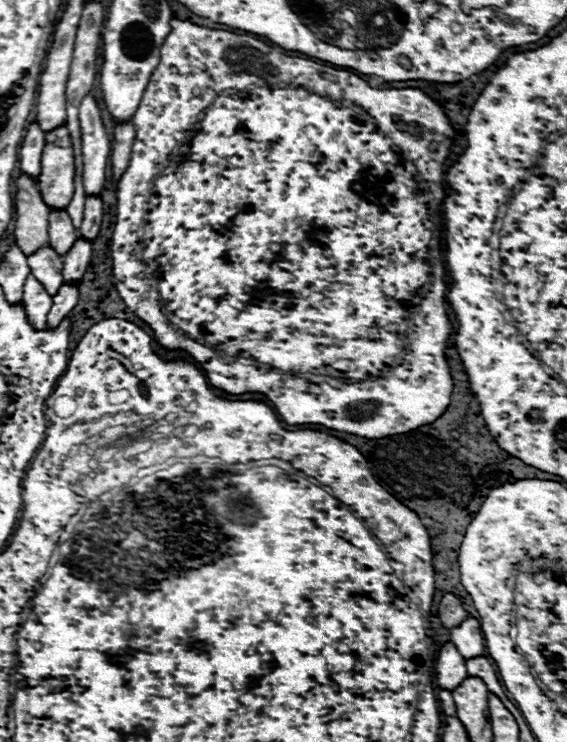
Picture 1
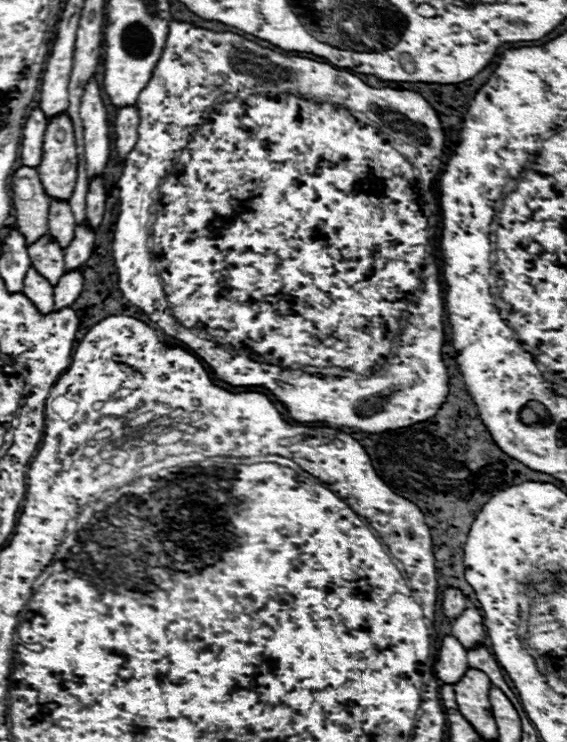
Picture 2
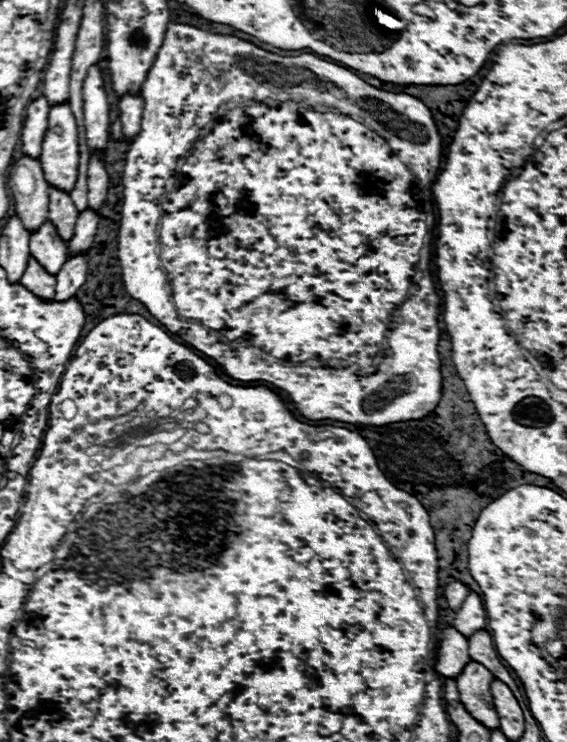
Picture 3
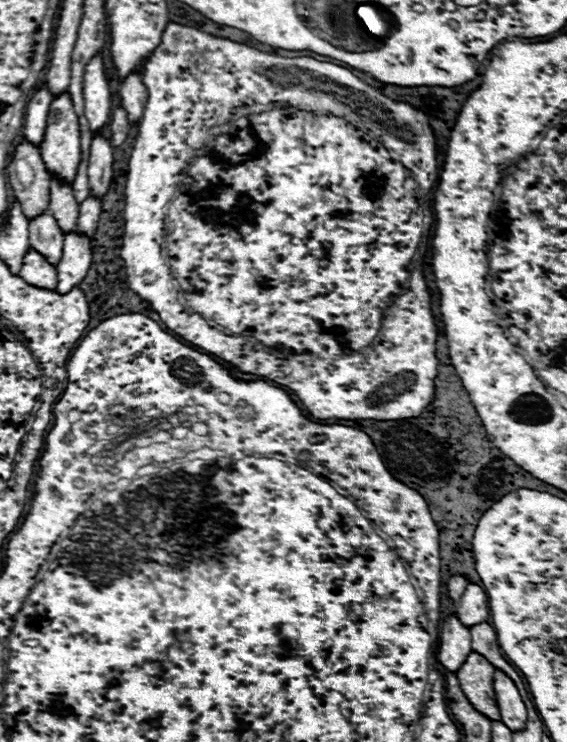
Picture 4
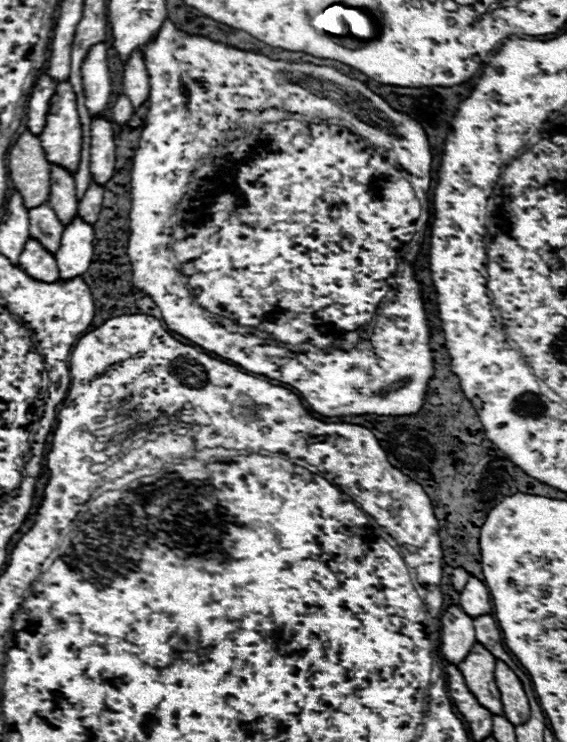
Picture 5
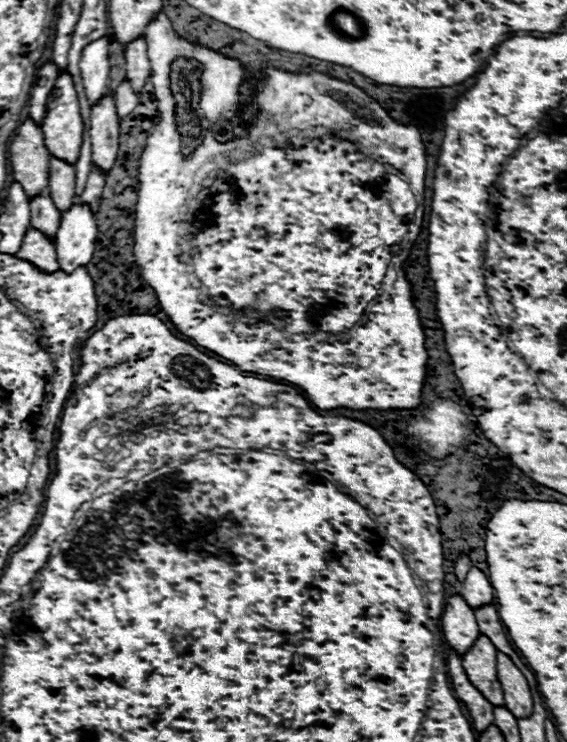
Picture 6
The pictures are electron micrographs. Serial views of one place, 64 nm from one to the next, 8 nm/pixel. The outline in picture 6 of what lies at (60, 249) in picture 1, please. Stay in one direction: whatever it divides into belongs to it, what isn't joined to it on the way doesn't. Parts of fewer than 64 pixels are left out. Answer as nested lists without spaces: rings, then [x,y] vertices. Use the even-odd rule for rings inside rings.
[[[50,156],[50,172],[48,172],[48,192],[52,194],[52,200],[56,202],[56,208],[60,212],[68,210],[68,206],[72,206],[72,202],[76,200],[76,192],[74,192],[74,166]]]

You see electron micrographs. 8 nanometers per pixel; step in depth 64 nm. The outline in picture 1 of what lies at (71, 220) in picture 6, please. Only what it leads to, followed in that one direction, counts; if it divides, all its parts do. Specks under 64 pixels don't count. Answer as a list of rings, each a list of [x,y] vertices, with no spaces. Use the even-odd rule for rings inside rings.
[[[62,284],[58,288],[58,292],[54,294],[54,304],[52,304],[52,310],[48,314],[48,328],[56,326],[56,322],[60,322],[60,318],[68,316],[70,310],[76,306],[78,302],[78,284]]]

